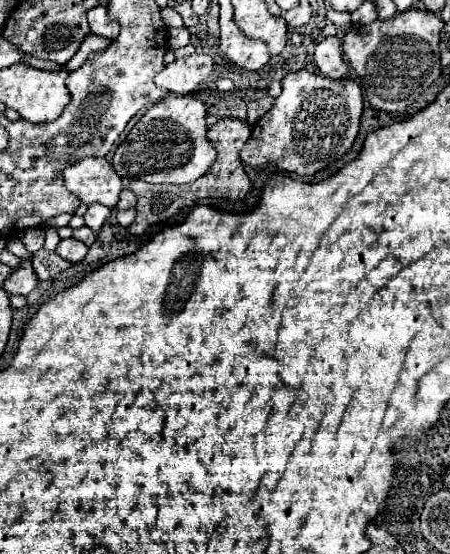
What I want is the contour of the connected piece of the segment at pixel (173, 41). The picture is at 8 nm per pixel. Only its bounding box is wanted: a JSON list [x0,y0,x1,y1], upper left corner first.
[168,27,190,50]

